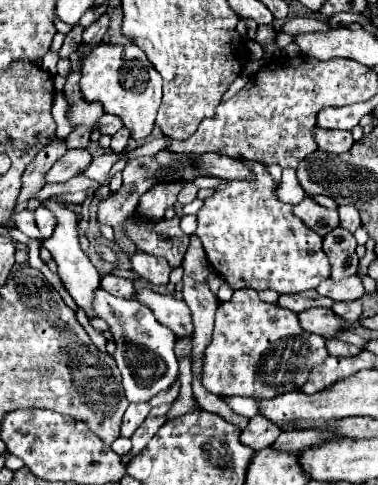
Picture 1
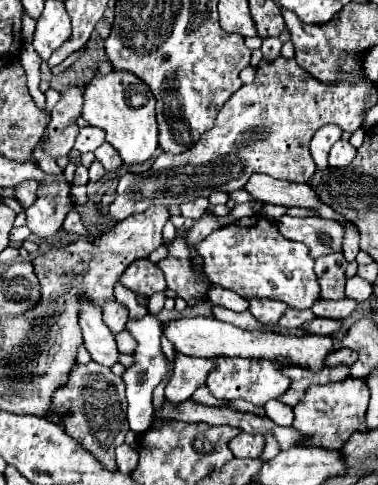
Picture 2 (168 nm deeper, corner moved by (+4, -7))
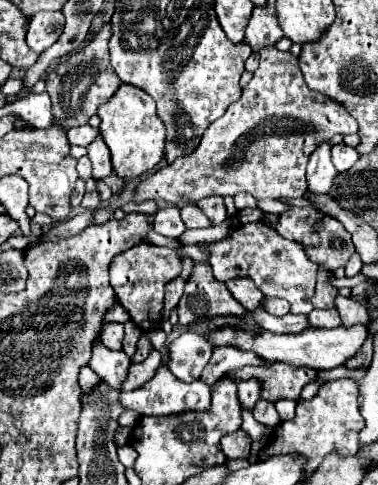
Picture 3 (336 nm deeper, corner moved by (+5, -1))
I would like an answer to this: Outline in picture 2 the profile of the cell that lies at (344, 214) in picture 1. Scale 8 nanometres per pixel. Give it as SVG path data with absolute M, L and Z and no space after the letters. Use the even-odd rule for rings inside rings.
M348 224L346 228L346 234L344 234L344 256L348 262L354 262L358 252L360 252L360 246L358 246L358 232L352 224Z

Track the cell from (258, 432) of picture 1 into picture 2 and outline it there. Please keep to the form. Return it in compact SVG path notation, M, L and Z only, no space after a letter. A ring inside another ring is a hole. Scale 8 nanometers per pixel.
M240 432L230 442L230 450L232 450L234 458L258 458L264 450L264 438L258 436L258 434Z

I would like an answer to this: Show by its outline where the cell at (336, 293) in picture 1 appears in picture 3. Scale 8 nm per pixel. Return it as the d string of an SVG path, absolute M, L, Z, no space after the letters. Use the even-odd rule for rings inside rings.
M337 308L313 310L309 314L309 322L313 328L337 328L337 326L341 326L341 318L339 318Z

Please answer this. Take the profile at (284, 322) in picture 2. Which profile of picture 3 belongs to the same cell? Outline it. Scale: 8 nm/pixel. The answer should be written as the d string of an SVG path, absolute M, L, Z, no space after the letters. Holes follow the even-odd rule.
M267 298L265 310L273 316L285 316L285 314L291 312L291 306L289 306L289 302L285 302L281 298Z

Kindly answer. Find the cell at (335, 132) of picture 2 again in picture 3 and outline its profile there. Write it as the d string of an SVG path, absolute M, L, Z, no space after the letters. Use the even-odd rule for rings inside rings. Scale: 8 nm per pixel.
M323 140L309 158L309 166L307 166L309 188L317 194L327 194L331 190L331 182L335 174L337 170L331 162L331 142Z

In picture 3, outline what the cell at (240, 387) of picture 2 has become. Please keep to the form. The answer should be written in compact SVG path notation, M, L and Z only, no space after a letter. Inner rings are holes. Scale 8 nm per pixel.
M249 378L249 380L235 380L235 386L237 386L237 396L239 396L239 402L245 406L245 408L253 408L255 402L259 400L261 396L261 382L257 378Z

